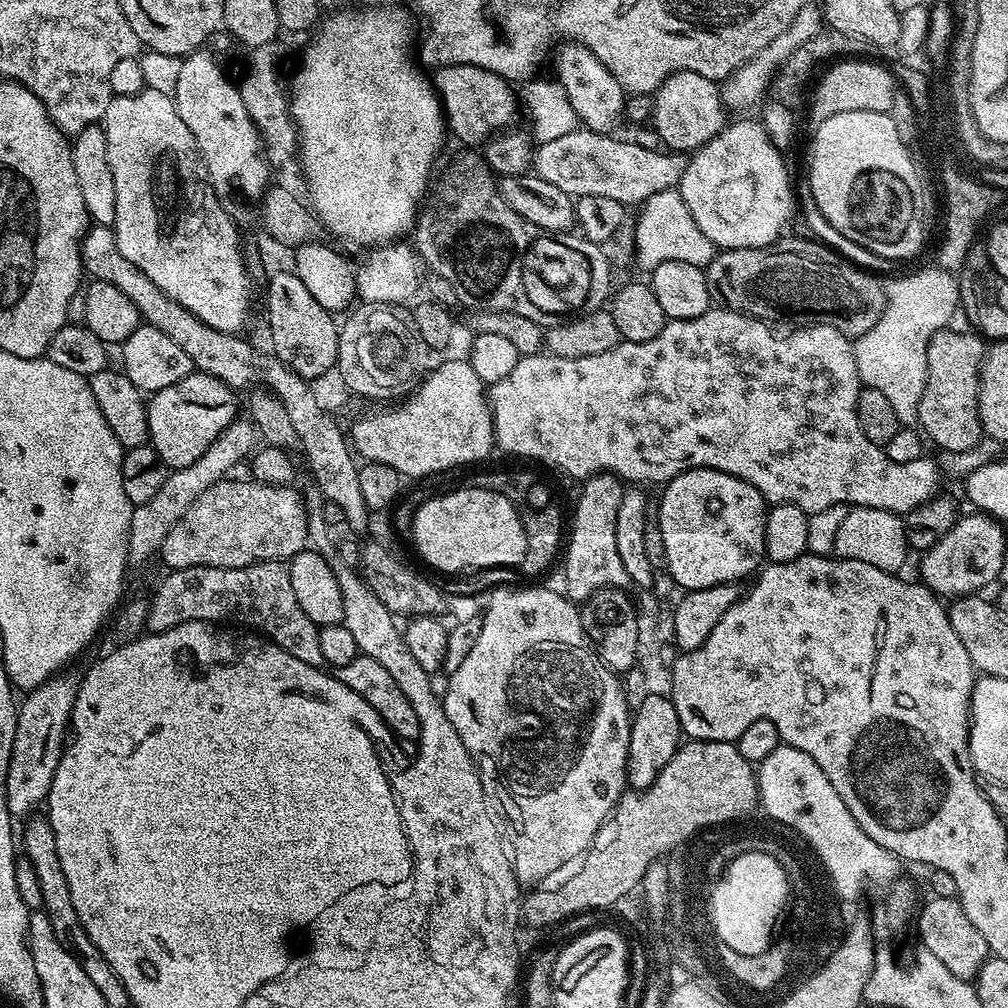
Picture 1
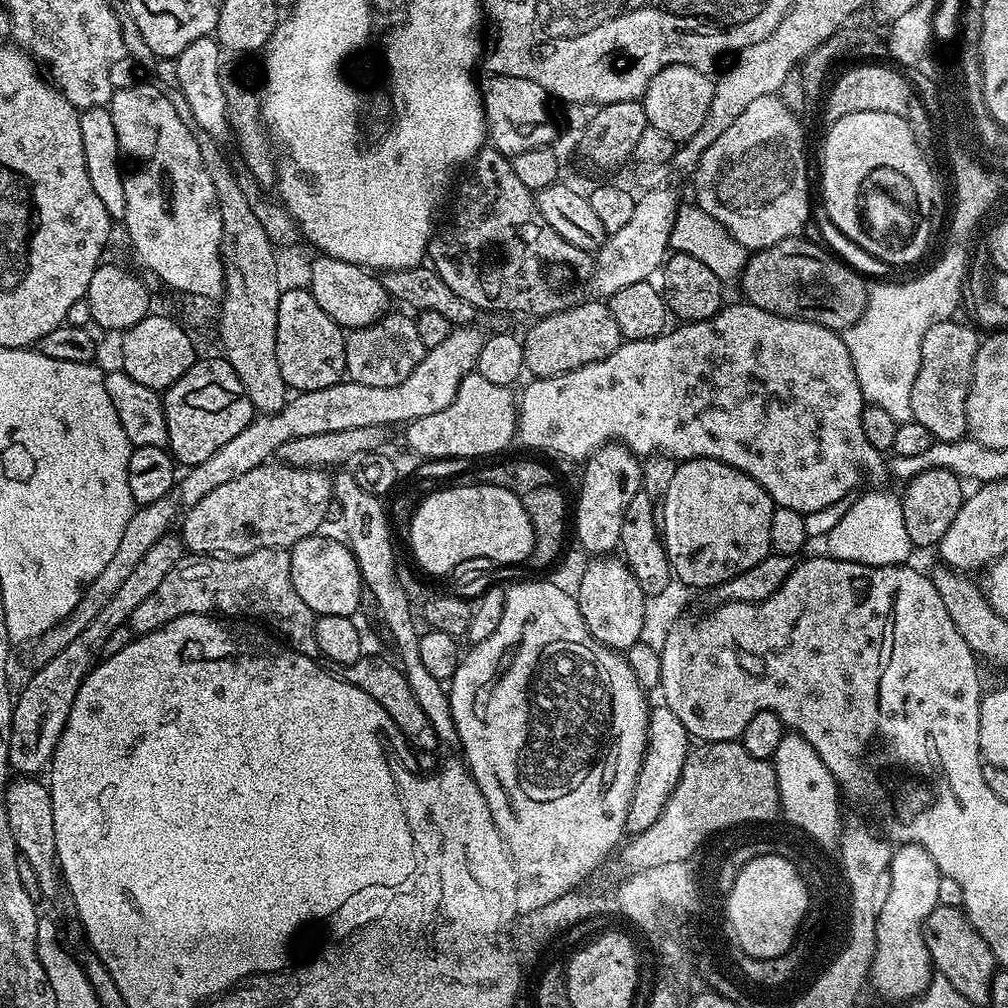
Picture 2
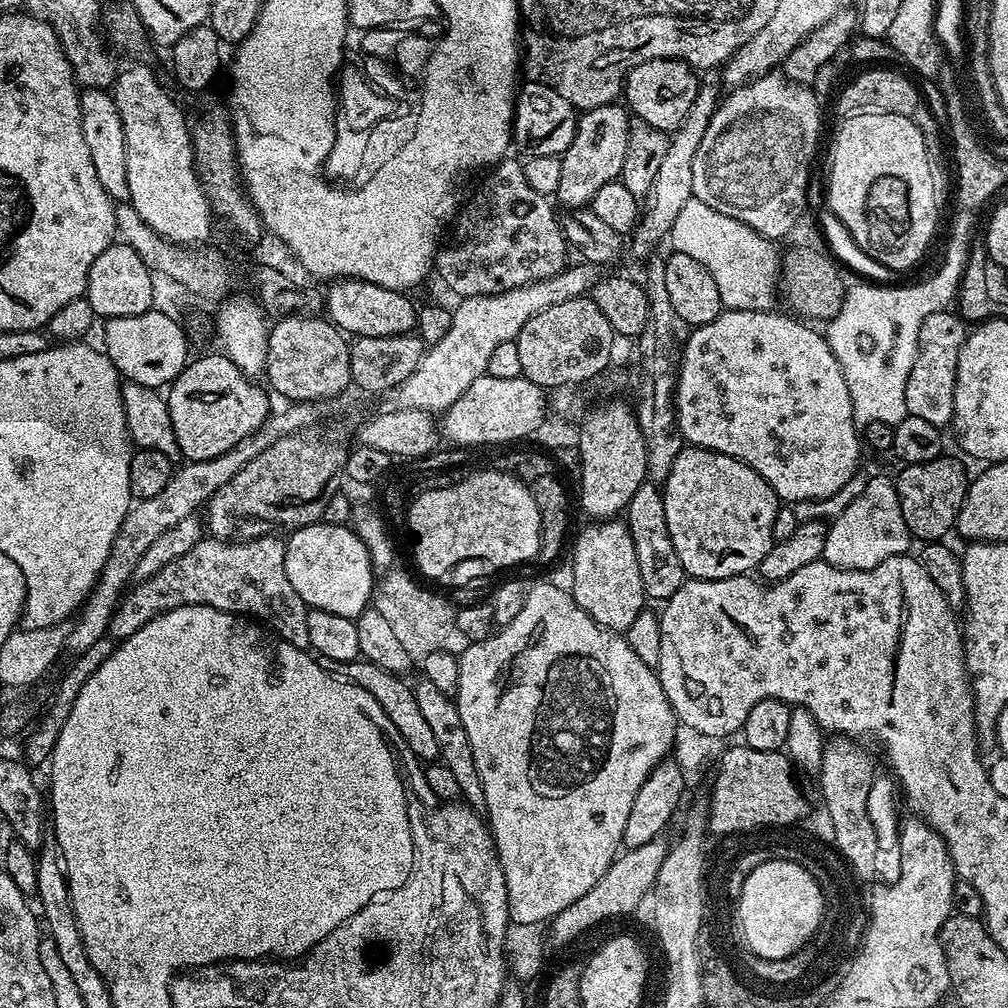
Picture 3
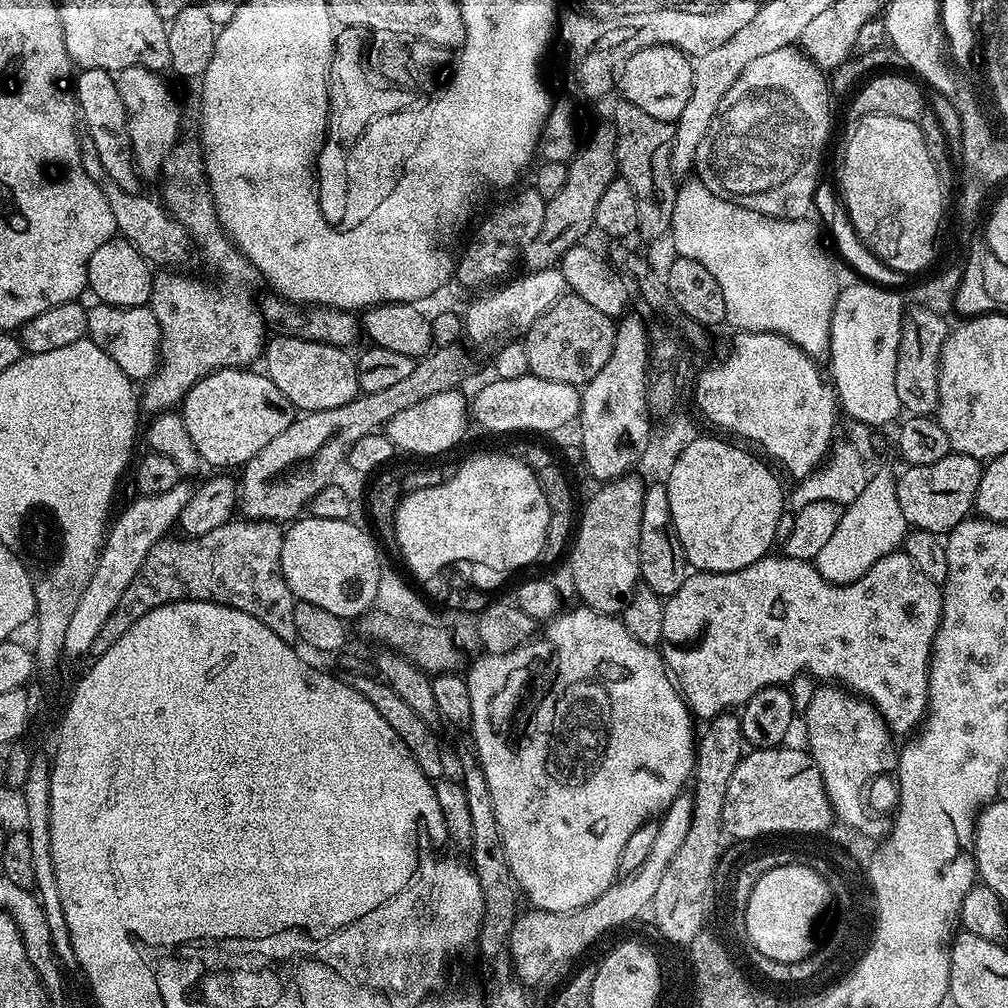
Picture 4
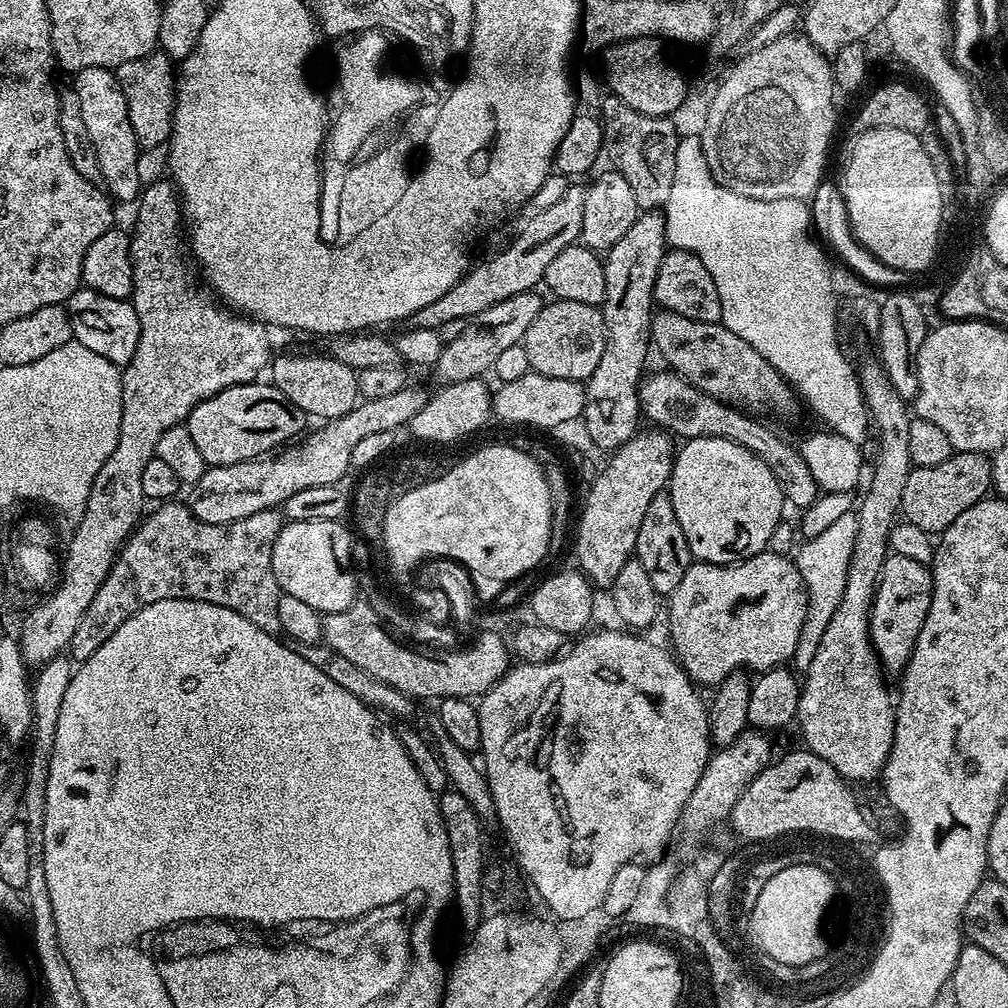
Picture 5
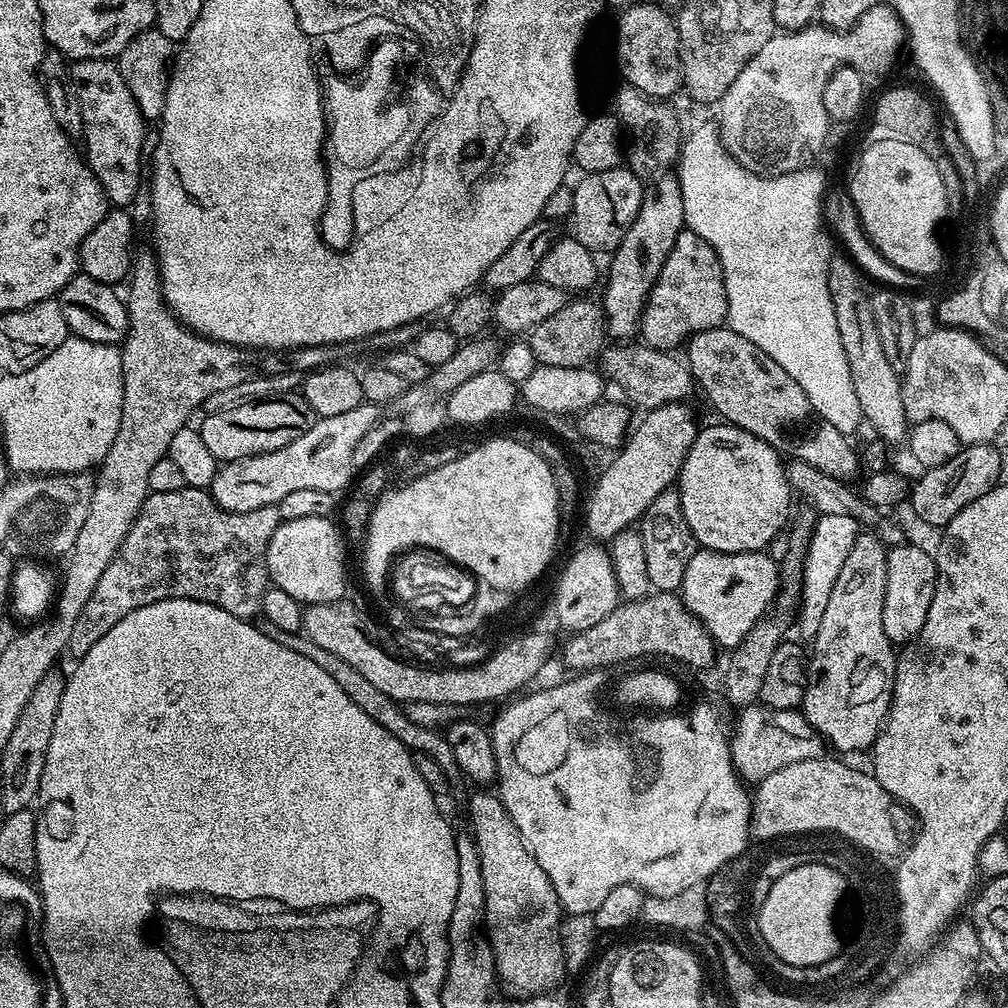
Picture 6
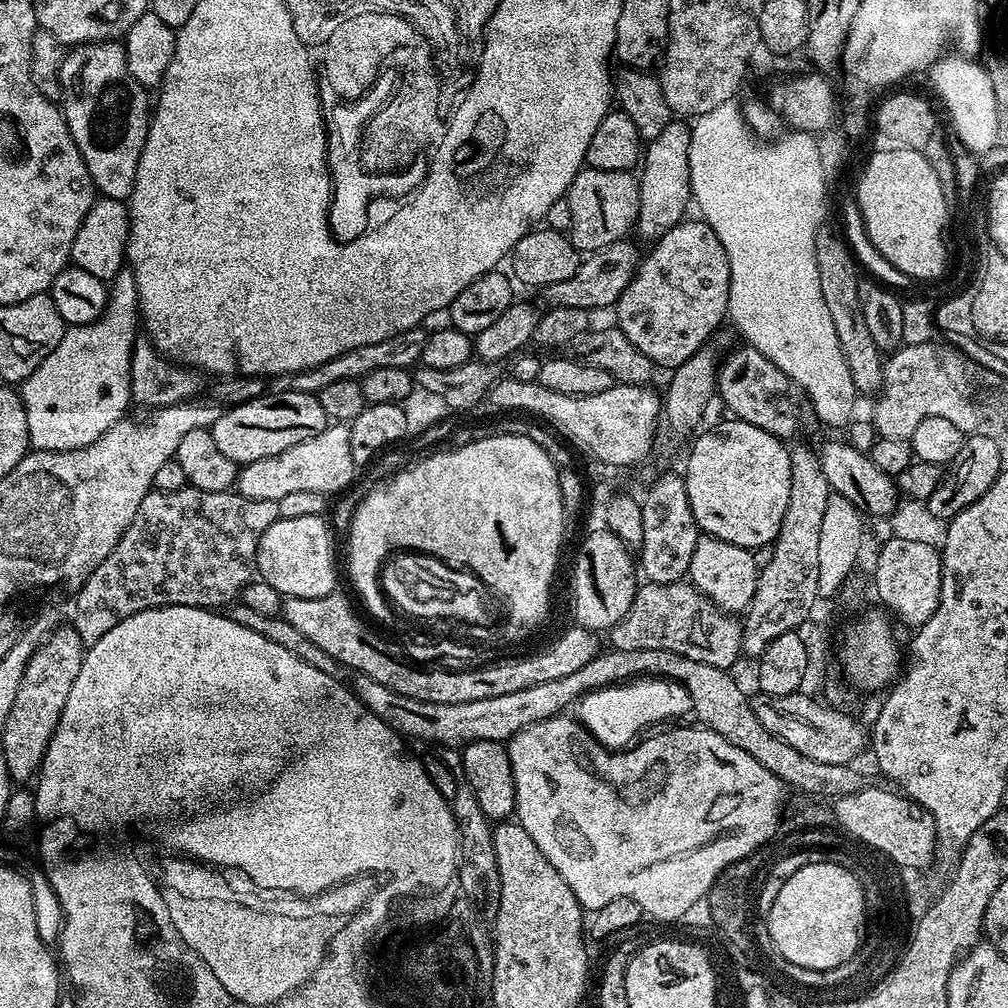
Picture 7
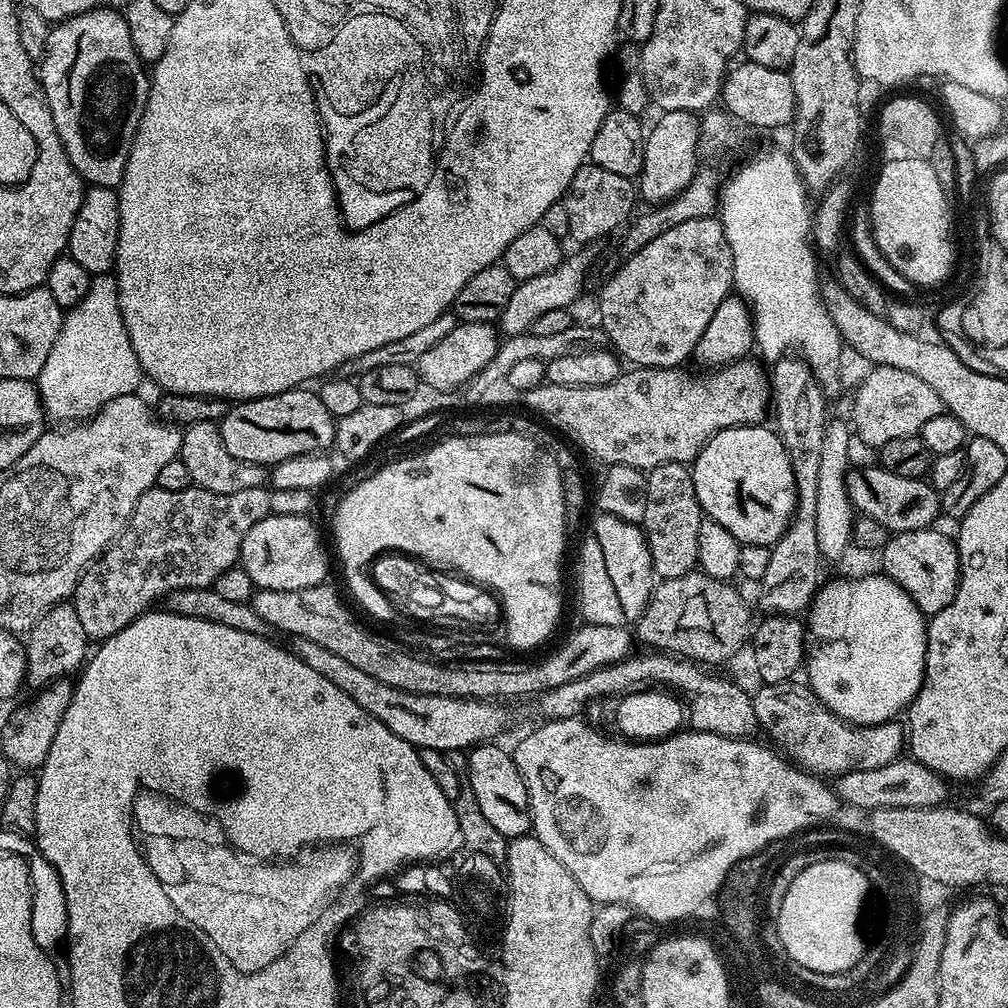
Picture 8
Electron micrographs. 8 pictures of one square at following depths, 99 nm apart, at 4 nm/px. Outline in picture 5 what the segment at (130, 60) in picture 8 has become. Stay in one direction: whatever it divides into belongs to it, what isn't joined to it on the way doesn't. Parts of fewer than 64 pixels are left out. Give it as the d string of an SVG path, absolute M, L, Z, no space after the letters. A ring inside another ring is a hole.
M84 68L75 73L76 92L74 99L82 105L82 118L86 121L86 130L90 133L90 142L94 142L94 154L98 158L98 166L102 170L102 178L106 185L106 191L113 201L135 201L142 191L140 184L140 155L142 149L136 135L134 126L128 121L128 107L126 106L126 94L122 94L122 86L116 81L116 74L110 68Z

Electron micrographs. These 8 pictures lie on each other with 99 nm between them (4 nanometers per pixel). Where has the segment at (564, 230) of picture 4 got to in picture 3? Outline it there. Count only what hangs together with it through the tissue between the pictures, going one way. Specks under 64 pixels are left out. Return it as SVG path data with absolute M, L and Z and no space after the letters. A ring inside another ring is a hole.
M619 103L587 109L577 119L574 140L561 156L561 181L555 195L565 209L587 207L602 186L619 179L622 166L625 165L631 125L629 111Z

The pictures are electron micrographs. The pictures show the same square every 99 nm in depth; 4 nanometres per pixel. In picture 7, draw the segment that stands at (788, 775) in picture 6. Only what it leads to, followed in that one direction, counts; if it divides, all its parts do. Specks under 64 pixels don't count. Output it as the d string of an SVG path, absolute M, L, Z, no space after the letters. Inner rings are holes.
M861 787L859 792L841 796L835 801L834 811L839 814L840 827L846 833L864 836L876 845L880 854L902 860L905 869L910 864L924 864L936 855L936 823L932 815L916 801L899 791L887 792L884 788Z

